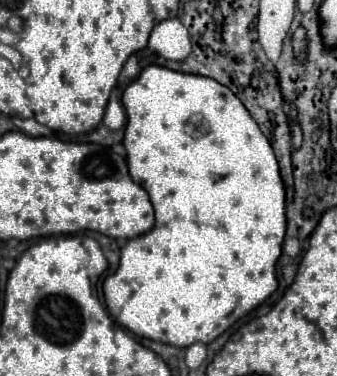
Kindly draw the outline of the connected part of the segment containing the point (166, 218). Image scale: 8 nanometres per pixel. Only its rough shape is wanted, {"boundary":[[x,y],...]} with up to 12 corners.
{"boundary":[[149,65],[123,147],[155,225],[105,277],[211,343],[277,289],[285,189],[225,85]]}

